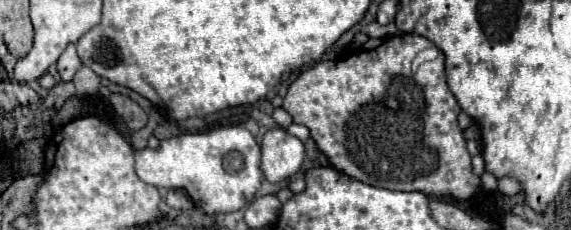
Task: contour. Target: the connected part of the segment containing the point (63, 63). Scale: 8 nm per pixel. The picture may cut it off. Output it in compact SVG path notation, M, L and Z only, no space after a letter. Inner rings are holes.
M69 45L57 61L57 71L59 71L61 81L71 81L79 67L81 67L81 61L77 57L77 49L75 49L75 45Z

